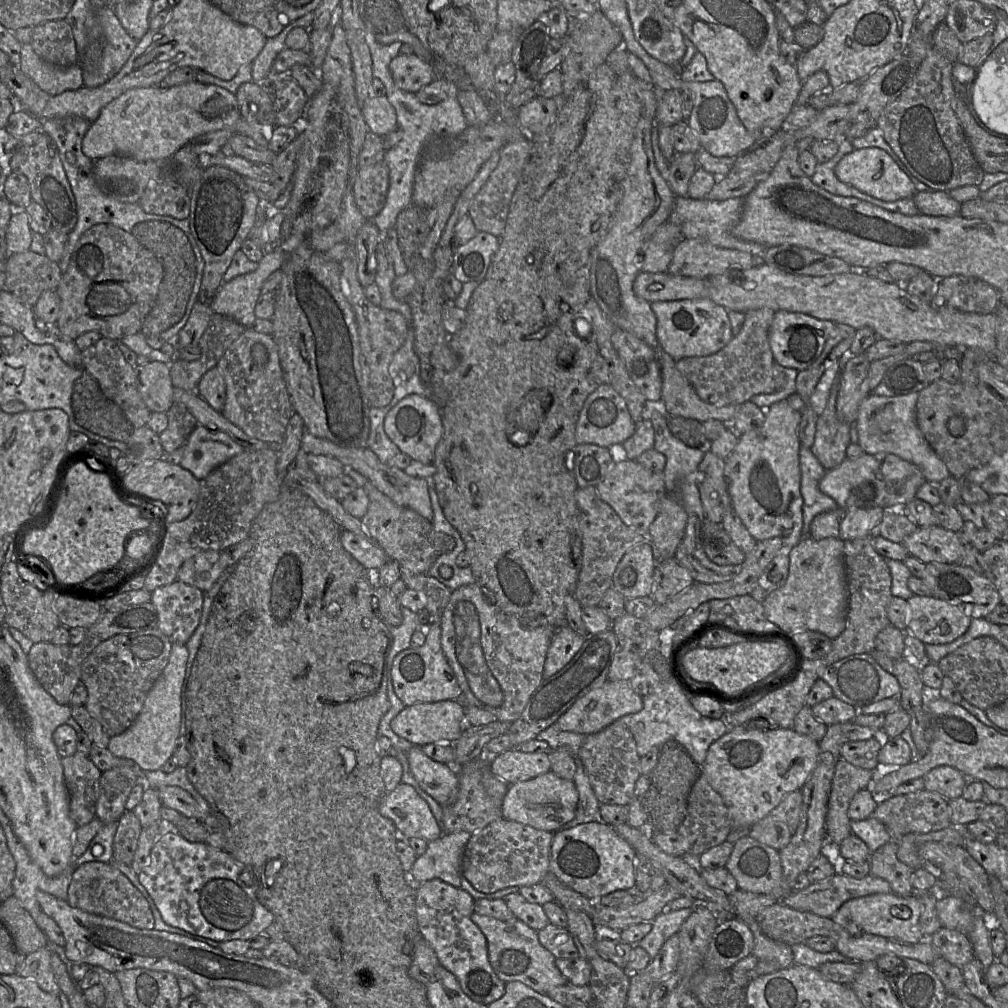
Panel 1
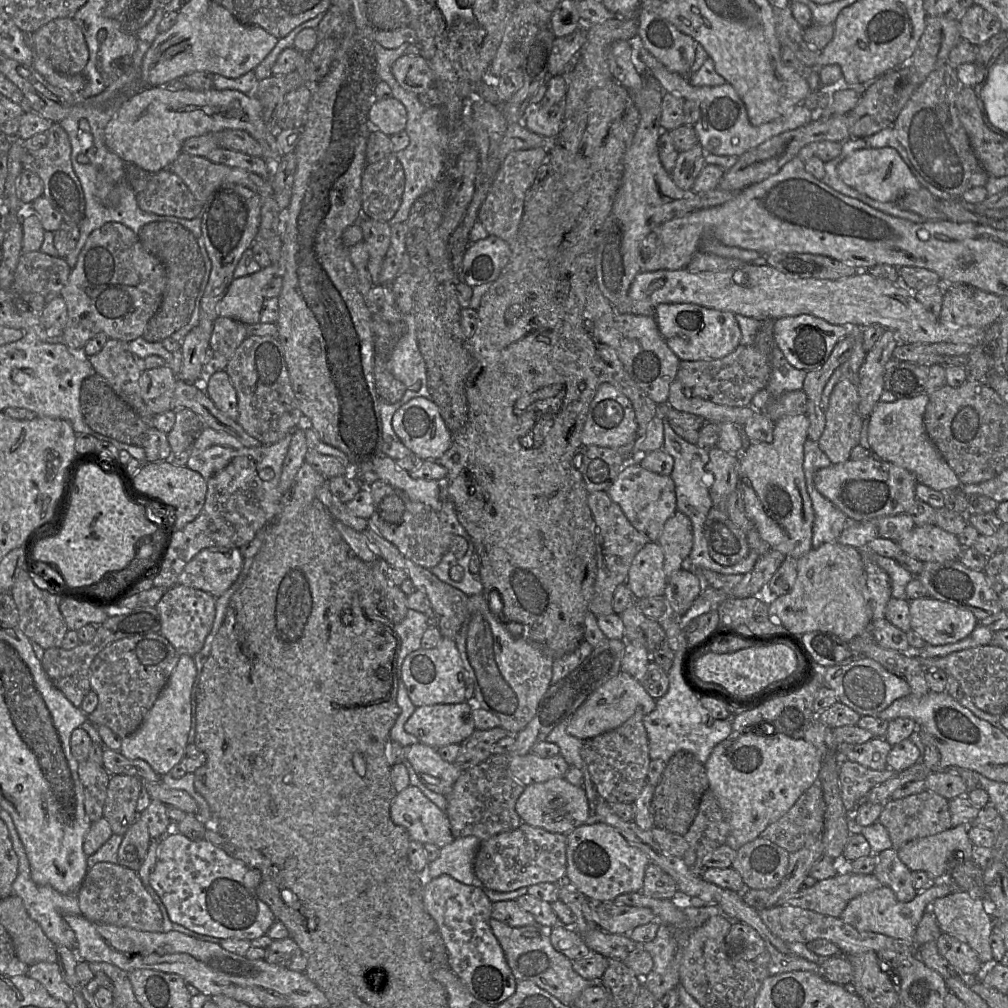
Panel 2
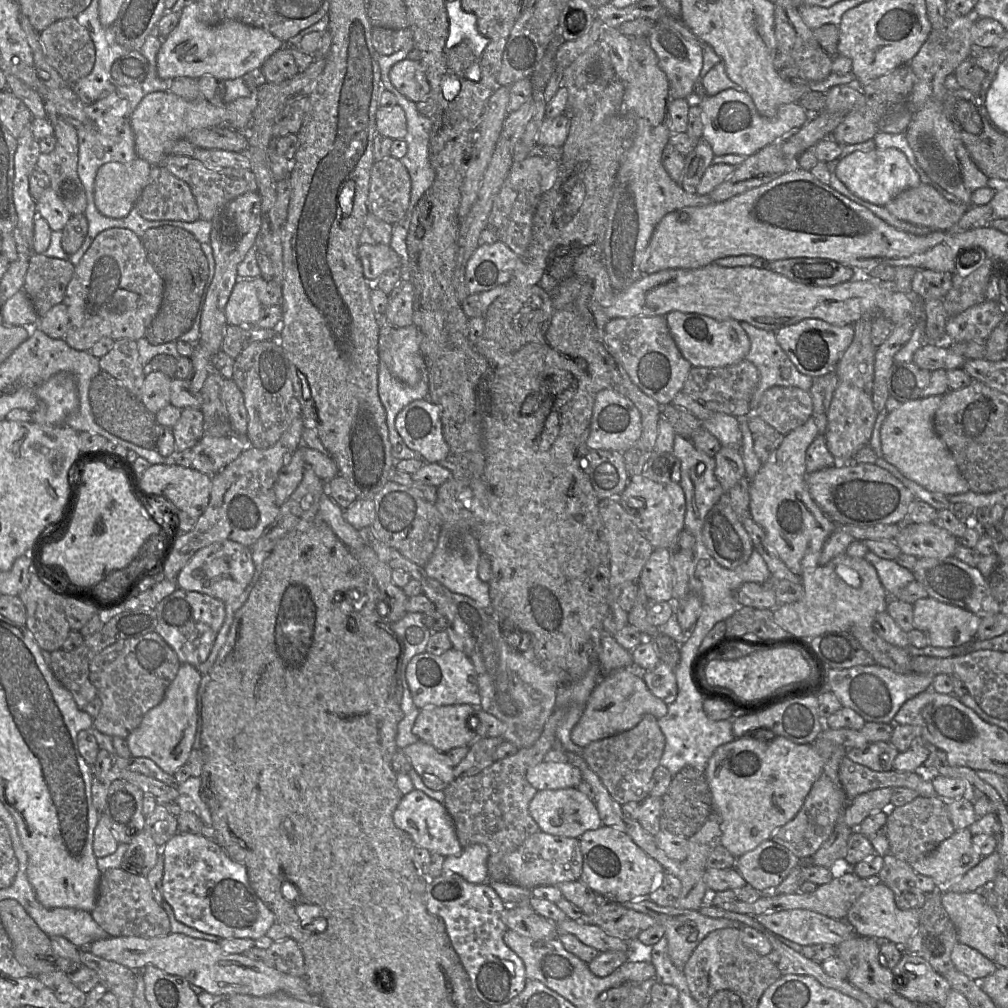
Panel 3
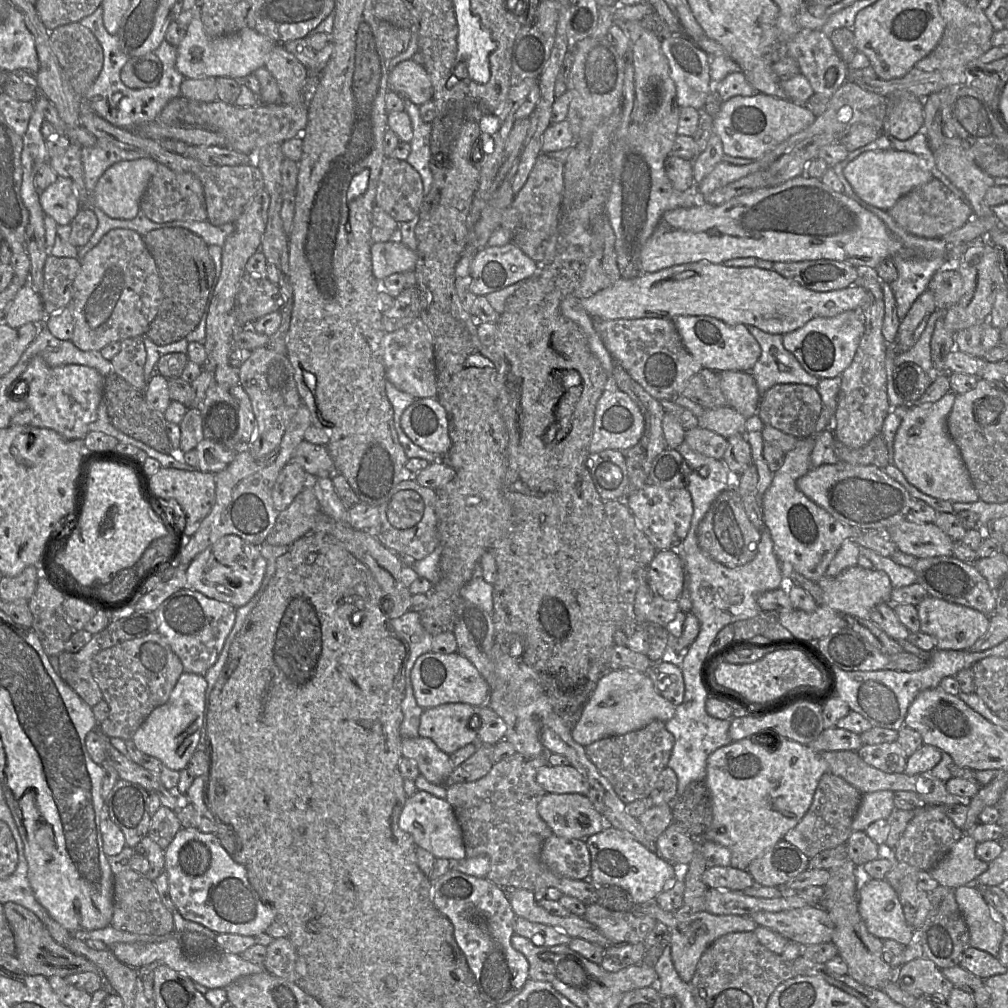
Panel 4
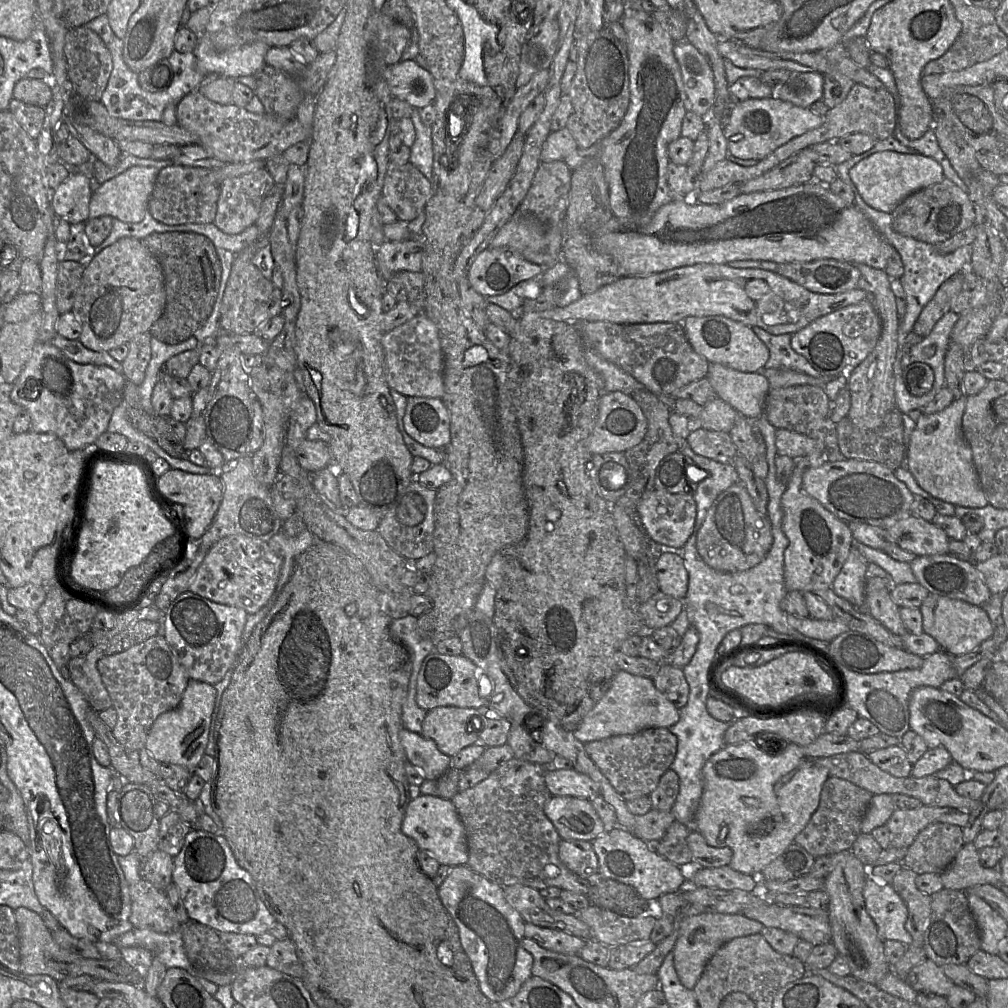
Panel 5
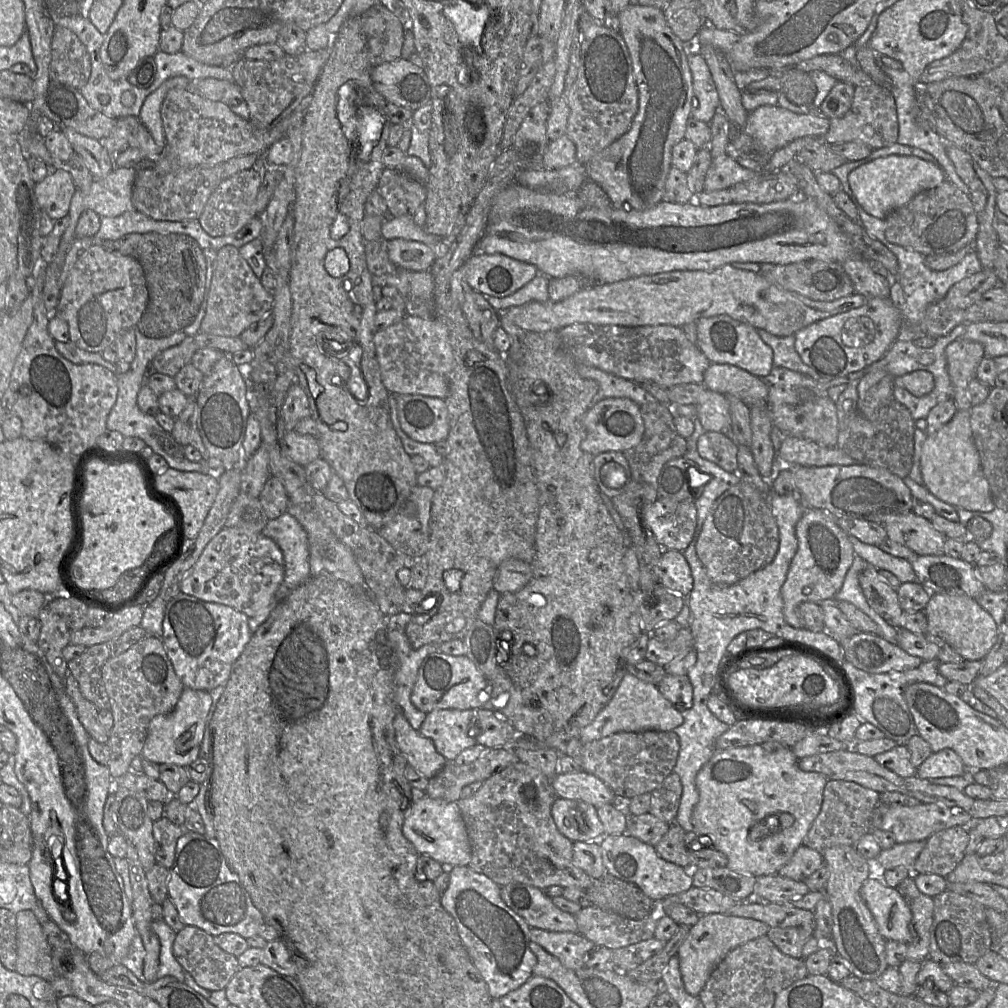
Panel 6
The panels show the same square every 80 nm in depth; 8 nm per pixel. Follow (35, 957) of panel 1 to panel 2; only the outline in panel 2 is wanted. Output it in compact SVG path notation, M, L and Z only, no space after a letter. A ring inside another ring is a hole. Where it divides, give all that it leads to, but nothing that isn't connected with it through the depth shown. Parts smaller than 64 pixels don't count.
M40 962L31 965L26 975L39 981L51 996L66 1004L74 1002L73 991L65 982L57 962Z

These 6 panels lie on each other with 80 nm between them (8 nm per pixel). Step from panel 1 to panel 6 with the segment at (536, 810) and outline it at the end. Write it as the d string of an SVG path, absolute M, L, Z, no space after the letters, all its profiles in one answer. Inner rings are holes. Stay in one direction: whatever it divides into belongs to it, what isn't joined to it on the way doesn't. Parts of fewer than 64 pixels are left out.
M558 797L551 814L560 833L572 842L595 842L606 835L597 808L584 801Z

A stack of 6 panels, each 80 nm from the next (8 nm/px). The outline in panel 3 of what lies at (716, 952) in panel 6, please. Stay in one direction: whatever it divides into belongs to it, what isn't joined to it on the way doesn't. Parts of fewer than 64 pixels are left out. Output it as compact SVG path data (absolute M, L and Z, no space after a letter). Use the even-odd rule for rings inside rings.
M650 899L631 900L621 903L624 907L647 914L655 919L665 929L665 937L668 940L669 955L676 967L683 970L685 964L691 957L696 947L711 932L723 928L738 928L743 926L739 922L725 918L710 918L700 914L698 911L686 910L679 907L663 907Z

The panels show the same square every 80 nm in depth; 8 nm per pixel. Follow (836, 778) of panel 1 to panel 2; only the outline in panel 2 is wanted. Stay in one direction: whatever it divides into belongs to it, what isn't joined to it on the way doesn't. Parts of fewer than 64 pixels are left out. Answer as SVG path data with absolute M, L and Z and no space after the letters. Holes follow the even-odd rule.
M842 758L839 767L839 787L845 809L848 813L853 814L870 789L894 777L896 774L897 772L890 768L872 770Z

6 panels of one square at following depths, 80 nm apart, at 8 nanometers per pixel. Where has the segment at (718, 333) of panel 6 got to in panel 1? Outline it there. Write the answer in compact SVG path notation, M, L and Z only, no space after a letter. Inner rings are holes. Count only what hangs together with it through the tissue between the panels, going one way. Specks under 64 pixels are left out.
M708 298L652 302L650 307L657 320L658 343L675 361L686 357L715 354L725 347L734 336L728 310Z

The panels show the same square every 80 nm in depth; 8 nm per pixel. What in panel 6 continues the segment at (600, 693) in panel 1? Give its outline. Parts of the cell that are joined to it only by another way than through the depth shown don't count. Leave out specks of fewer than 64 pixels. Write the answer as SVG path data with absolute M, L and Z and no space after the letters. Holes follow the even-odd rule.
M626 673L614 697L599 712L596 718L581 730L579 739L584 744L617 732L640 732L646 730L673 731L683 721L682 712L662 695L656 685L642 681L636 676Z

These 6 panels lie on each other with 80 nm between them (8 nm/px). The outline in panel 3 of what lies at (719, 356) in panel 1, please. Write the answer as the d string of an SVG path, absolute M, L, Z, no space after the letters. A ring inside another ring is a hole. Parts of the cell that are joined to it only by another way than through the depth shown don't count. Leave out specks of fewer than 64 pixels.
M743 359L725 367L692 367L685 379L682 392L712 412L735 417L748 416L752 413L750 400L758 382L758 369L747 359Z

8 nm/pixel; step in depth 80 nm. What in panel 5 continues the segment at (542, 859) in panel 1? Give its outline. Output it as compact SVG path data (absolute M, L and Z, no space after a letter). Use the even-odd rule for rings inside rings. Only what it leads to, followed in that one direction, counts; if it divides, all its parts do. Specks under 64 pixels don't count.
M562 839L559 844L559 859L582 878L598 877L599 862L591 841Z

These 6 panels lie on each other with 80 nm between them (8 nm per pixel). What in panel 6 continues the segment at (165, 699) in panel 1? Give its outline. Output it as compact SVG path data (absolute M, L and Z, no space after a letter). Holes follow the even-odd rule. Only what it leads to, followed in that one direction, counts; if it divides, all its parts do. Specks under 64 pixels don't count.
M184 688L174 709L155 716L149 723L147 737L141 755L156 765L171 764L189 767L203 756L203 743L213 705L209 692Z

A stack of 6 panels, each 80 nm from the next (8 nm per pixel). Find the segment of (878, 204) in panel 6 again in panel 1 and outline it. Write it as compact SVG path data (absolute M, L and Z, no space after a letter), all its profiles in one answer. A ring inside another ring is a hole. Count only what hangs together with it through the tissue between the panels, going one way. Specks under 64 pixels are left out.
M877 147L854 149L836 165L835 175L848 185L883 201L896 201L912 198L917 191L908 176L899 168L891 156Z

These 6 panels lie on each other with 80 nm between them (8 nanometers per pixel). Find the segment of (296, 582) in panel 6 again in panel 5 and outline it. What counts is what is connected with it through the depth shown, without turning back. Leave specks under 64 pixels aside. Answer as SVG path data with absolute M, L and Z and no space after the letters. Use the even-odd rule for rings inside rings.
M305 529L305 531L294 537L287 536L280 531L266 542L269 548L279 558L282 558L279 580L271 600L275 600L277 594L290 579L297 557L305 552L315 541L315 537L308 529Z

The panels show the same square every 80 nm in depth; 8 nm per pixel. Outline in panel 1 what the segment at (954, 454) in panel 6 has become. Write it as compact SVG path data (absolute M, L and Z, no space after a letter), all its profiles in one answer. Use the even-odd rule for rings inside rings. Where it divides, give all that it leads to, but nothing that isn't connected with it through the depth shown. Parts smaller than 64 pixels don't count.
M918 393L884 397L871 394L860 403L858 417L851 425L851 442L860 445L865 454L894 454L921 470L926 481L936 485L951 476L945 463L929 445L916 419Z

